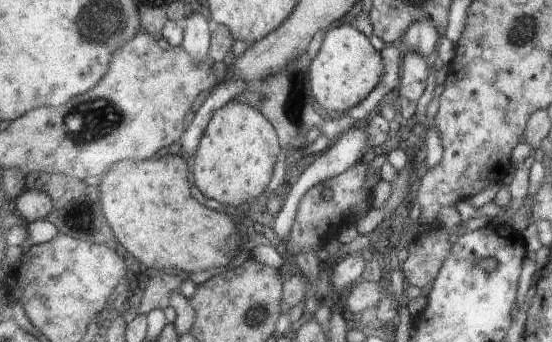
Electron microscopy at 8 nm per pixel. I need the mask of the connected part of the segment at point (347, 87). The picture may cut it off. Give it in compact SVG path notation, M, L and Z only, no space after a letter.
M353 23L343 24L325 33L318 54L311 61L309 74L317 106L324 107L332 115L343 115L362 103L378 85L382 77L382 57L372 47L368 36L358 31Z

